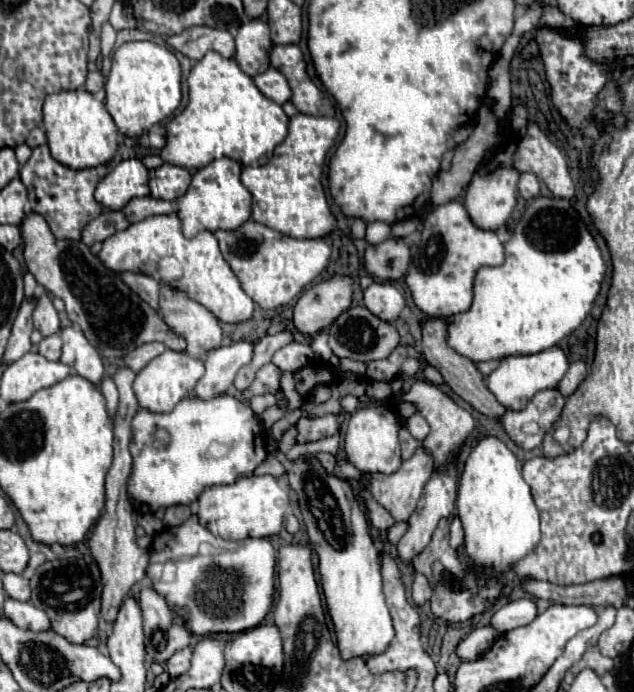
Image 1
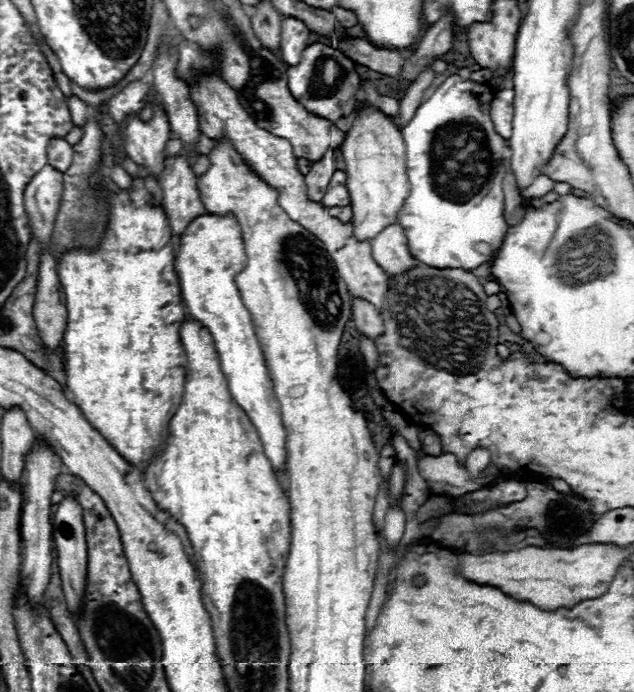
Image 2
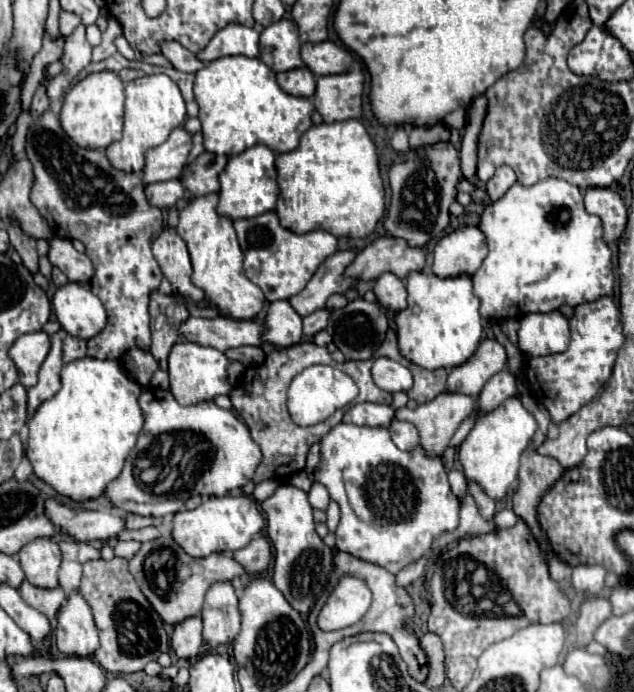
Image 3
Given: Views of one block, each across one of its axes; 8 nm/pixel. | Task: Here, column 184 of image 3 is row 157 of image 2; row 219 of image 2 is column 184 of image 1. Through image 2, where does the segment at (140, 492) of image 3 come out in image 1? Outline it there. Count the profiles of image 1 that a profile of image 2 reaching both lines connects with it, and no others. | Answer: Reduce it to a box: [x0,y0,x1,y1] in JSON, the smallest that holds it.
[128,394,268,514]

